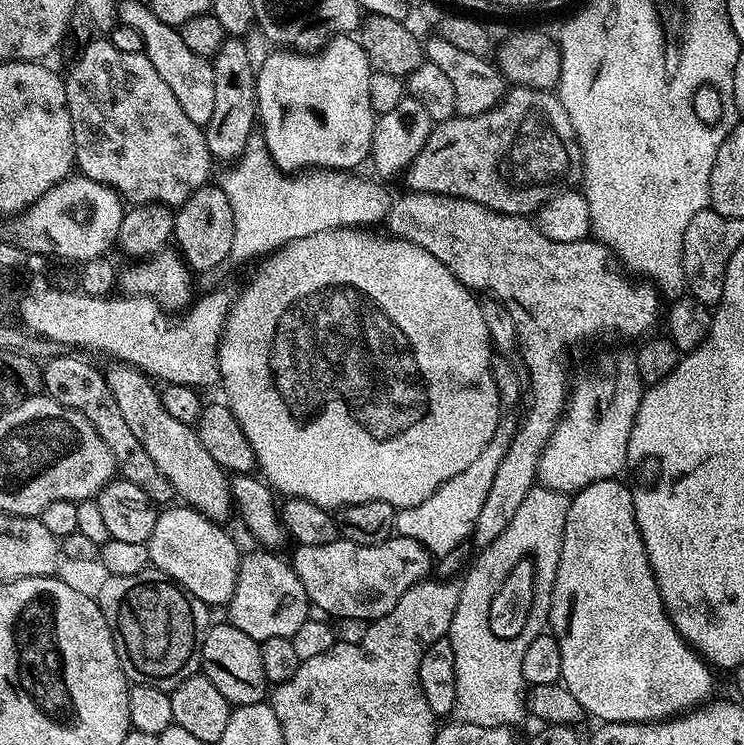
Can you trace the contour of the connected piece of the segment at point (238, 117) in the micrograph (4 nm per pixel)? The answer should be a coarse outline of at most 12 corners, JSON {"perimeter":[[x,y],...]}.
{"perimeter":[[225,39],[211,57],[213,161],[236,162],[258,124],[256,68]]}

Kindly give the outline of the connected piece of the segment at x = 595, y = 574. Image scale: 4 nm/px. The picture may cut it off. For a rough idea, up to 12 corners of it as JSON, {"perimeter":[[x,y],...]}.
{"perimeter":[[631,487],[569,499],[548,615],[589,717],[707,701]]}

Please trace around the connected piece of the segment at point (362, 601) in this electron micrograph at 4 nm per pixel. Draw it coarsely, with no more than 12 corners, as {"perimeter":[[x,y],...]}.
{"perimeter":[[414,538],[299,545],[313,609],[382,618],[434,557]]}

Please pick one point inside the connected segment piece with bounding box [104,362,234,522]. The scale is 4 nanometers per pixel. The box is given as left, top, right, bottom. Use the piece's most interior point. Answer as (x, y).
(175, 447)

